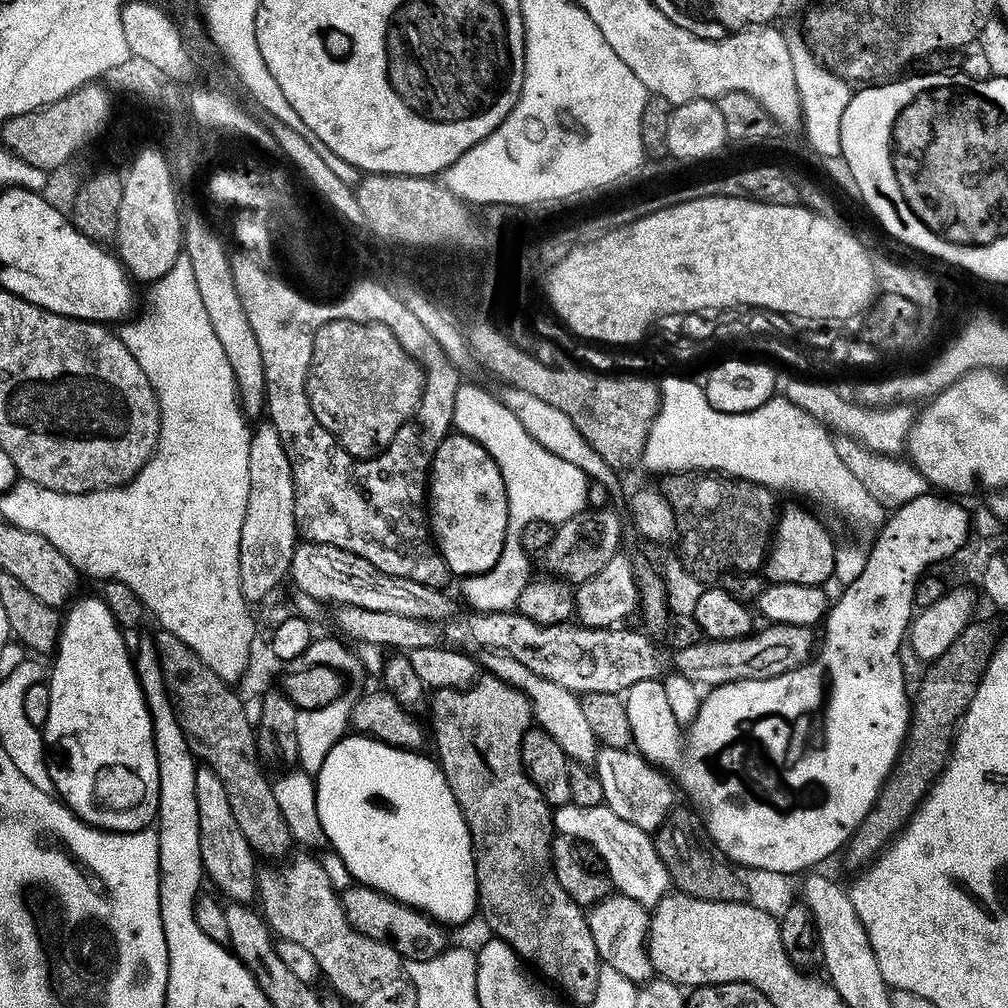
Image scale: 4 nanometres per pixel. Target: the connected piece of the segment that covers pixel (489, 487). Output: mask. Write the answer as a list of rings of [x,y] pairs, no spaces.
[[[460,433],[439,444],[429,472],[430,528],[449,571],[459,577],[489,571],[501,555],[507,530],[505,480],[480,443]]]

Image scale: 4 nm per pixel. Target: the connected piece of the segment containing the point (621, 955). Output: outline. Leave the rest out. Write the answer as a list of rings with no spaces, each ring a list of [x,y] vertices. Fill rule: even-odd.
[[[613,894],[602,902],[592,905],[587,909],[586,915],[590,934],[594,934],[594,946],[607,967],[618,970],[622,978],[637,986],[653,979],[652,963],[648,957],[649,909],[634,902],[634,898]]]

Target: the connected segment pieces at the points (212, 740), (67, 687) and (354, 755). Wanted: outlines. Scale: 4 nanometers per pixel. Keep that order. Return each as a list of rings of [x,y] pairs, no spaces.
[[[163,630],[157,633],[154,639],[164,686],[176,711],[178,726],[182,726],[186,734],[192,755],[203,767],[214,770],[214,774],[222,778],[222,786],[226,786],[226,798],[230,802],[230,810],[234,810],[238,830],[242,830],[253,853],[260,858],[287,857],[293,851],[294,841],[286,826],[286,818],[282,818],[282,810],[278,810],[278,798],[274,798],[272,789],[273,781],[264,777],[265,769],[256,752],[254,724],[246,718],[244,700],[236,697],[232,693],[233,685],[218,678],[218,674],[214,674],[214,670],[210,670],[210,666],[206,666],[206,662],[202,662],[202,658],[198,658],[198,654],[186,646],[186,642]]]
[[[99,595],[84,596],[81,600],[75,600],[71,601],[70,607],[67,609],[69,612],[63,613],[60,638],[56,641],[54,649],[56,661],[53,662],[52,668],[50,664],[50,675],[46,680],[50,690],[50,714],[42,729],[42,739],[48,758],[48,773],[52,779],[55,795],[63,800],[64,805],[85,824],[110,832],[139,832],[147,829],[155,821],[156,807],[158,806],[158,762],[152,741],[152,719],[144,701],[144,691],[140,688],[140,680],[136,677],[136,665],[130,652],[128,656],[128,644],[124,641],[125,633],[120,625],[117,624]]]
[[[348,734],[348,737],[337,739],[332,749],[326,754],[326,762],[322,762],[322,770],[315,773],[314,783],[316,786],[316,805],[318,806],[318,818],[322,822],[322,830],[328,835],[330,848],[340,855],[342,863],[348,867],[348,872],[353,881],[366,884],[370,888],[376,888],[395,900],[408,904],[411,908],[419,908],[420,911],[428,913],[434,920],[440,921],[445,926],[457,926],[467,921],[478,912],[478,901],[476,898],[476,859],[472,857],[472,839],[468,833],[466,822],[460,813],[458,802],[446,782],[444,773],[440,771],[439,763],[435,759],[427,760],[420,756],[419,751],[392,748],[369,736],[359,734]]]

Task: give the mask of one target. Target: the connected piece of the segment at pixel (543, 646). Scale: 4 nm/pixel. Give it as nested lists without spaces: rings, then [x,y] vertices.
[[[515,610],[477,611],[469,615],[459,622],[459,628],[449,630],[449,645],[464,650],[478,647],[479,650],[518,658],[526,670],[534,670],[534,674],[558,682],[558,686],[577,694],[624,694],[630,686],[647,680],[660,680],[666,672],[664,660],[651,638],[632,628],[585,628],[579,622],[538,624]]]

